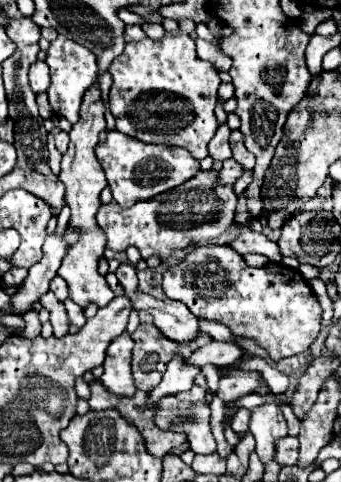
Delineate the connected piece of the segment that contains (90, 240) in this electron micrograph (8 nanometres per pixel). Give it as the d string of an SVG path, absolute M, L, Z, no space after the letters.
M93 84L83 98L81 118L69 132L71 142L69 142L67 154L63 154L61 172L59 172L59 180L65 184L65 200L67 200L67 206L71 208L71 220L69 220L71 230L65 234L65 242L69 244L69 248L67 248L67 256L63 258L63 264L59 268L59 276L69 284L69 298L75 304L79 304L81 308L87 308L89 304L97 304L99 308L103 308L115 296L111 292L109 284L105 282L105 278L97 272L97 264L99 264L105 244L107 244L105 234L97 228L97 222L95 222L95 214L101 206L99 194L107 186L105 172L103 172L99 160L95 158L95 146L99 142L99 132L105 130L103 114L105 114L105 106L101 102L101 90L99 90L99 84Z

